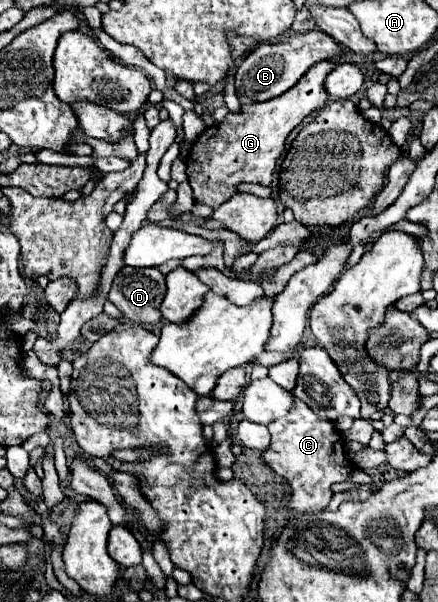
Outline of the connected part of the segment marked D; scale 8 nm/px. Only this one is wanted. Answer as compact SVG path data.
M142 268L142 270L134 270L132 274L124 274L120 272L110 288L108 300L112 304L116 304L124 318L142 324L142 326L156 326L160 322L160 304L164 300L166 294L166 282L164 282L164 274L158 268Z

